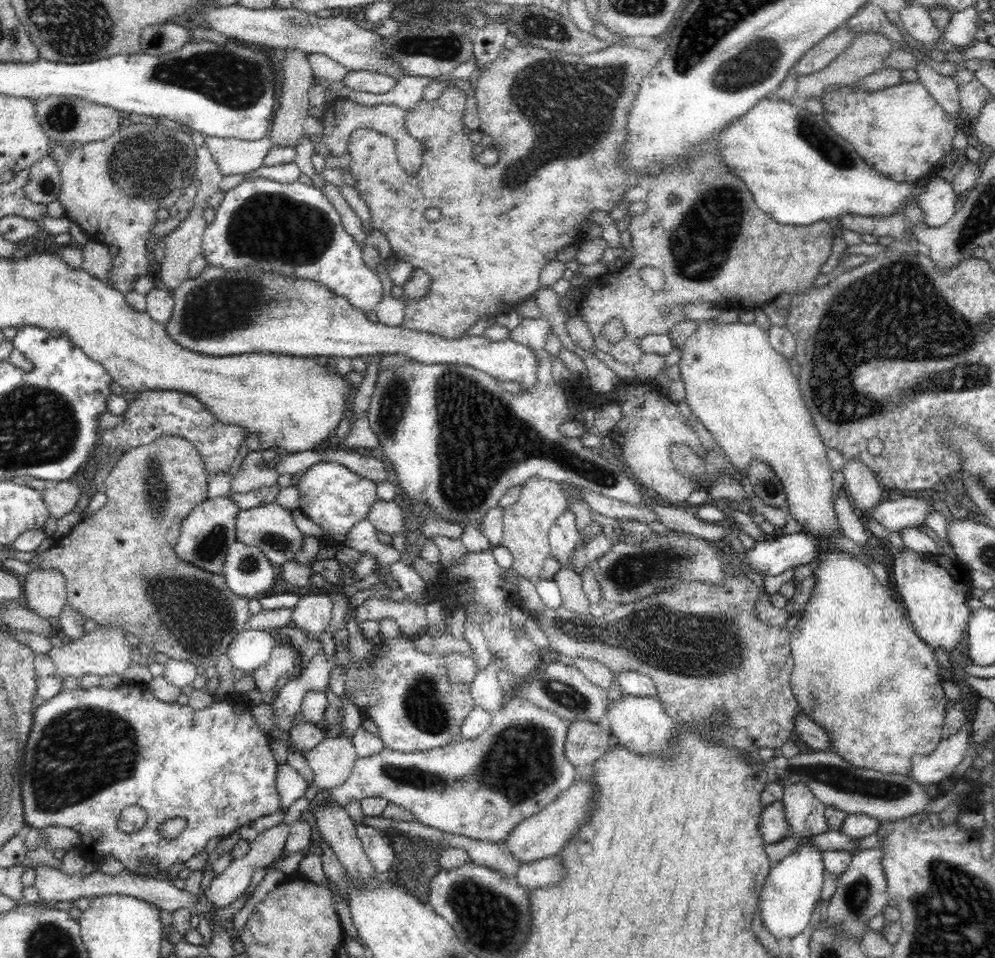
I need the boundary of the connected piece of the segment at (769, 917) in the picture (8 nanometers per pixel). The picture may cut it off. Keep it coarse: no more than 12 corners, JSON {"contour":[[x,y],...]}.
{"contour":[[802,845],[769,869],[758,900],[776,940],[810,922],[827,876]]}

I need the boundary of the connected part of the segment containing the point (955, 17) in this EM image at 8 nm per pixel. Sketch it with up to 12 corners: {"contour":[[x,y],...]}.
{"contour":[[976,4],[955,12],[943,36],[957,48],[976,41]]}

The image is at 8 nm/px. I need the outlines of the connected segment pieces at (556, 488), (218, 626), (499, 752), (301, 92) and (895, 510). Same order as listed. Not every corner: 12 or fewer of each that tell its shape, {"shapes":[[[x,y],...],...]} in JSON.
{"shapes":[[[532,476],[504,509],[513,568],[534,586],[549,532],[569,506],[562,483]],[[192,443],[125,452],[107,501],[33,561],[151,656],[215,667],[248,628],[177,560],[204,501]],[[510,695],[476,739],[382,749],[308,810],[382,797],[503,845],[576,780],[569,723]],[[286,51],[282,94],[269,130],[274,145],[302,138],[313,74],[302,51]],[[922,498],[878,504],[869,516],[892,534],[918,527],[927,514]]]}

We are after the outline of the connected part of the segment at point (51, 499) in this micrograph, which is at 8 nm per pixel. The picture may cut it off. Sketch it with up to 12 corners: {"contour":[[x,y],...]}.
{"contour":[[70,480],[40,491],[54,518],[72,513],[80,494]]}

